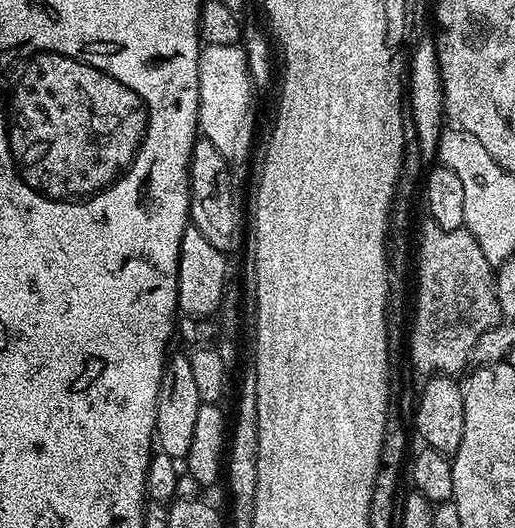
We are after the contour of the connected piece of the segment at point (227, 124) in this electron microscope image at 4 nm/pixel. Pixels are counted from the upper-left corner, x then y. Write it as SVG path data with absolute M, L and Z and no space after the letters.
M210 44L201 50L198 61L198 131L232 165L242 162L252 151L252 138L256 135L252 93L254 86L243 46Z

